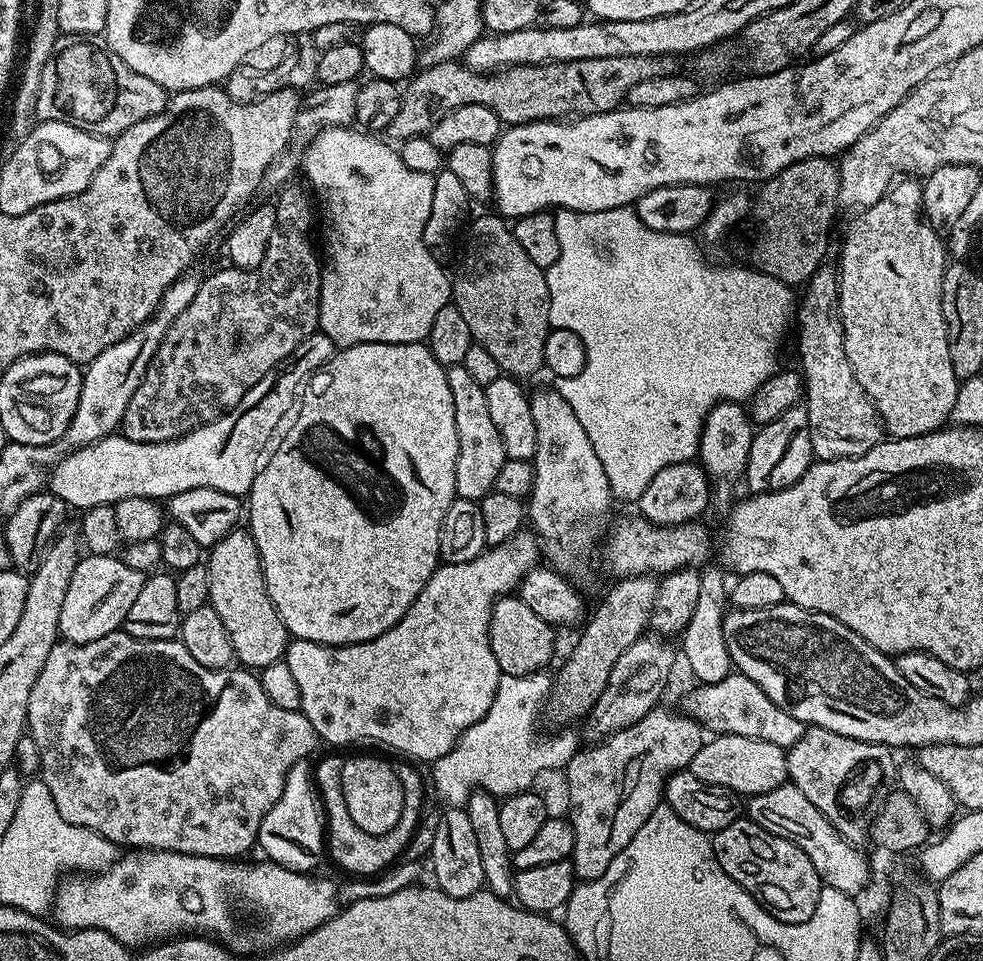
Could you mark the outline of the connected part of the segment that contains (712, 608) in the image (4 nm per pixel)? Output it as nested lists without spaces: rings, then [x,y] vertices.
[[[723,567],[707,568],[700,572],[698,606],[694,606],[694,615],[682,633],[682,660],[688,663],[689,670],[697,676],[700,684],[717,684],[726,679],[734,668],[724,637],[724,613],[730,604],[730,588],[727,583],[724,585]]]

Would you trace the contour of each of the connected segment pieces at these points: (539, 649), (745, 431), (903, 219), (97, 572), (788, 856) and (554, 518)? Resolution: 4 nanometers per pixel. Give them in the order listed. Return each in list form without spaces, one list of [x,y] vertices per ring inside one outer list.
[[[519,595],[501,596],[492,608],[492,617],[488,627],[490,650],[494,654],[494,658],[498,658],[498,666],[505,676],[525,676],[531,672],[547,669],[549,667],[547,664],[552,660],[552,651],[556,648],[555,634],[557,635],[553,625],[542,622],[542,618],[538,618],[538,614],[534,614],[534,610],[530,610],[530,606],[526,606],[526,602],[522,602]]]
[[[724,400],[716,404],[706,414],[706,422],[702,426],[700,435],[699,463],[703,464],[704,471],[712,485],[712,495],[715,503],[733,503],[732,491],[736,483],[744,480],[746,462],[750,458],[750,446],[754,435],[754,425],[750,419],[750,412],[743,403],[734,400]]]
[[[916,178],[893,183],[874,206],[857,211],[853,216],[856,217],[844,232],[838,271],[846,358],[850,358],[862,390],[866,390],[880,413],[889,437],[901,440],[936,432],[952,420],[961,385],[954,374],[954,362],[950,362],[948,327],[942,310],[942,278],[950,263],[945,241],[942,238],[940,241],[941,233],[924,214],[924,189]]]
[[[81,555],[74,566],[70,586],[66,586],[66,598],[62,601],[61,637],[70,644],[85,644],[117,631],[123,625],[130,606],[134,606],[134,598],[138,598],[138,590],[142,590],[145,579],[145,573],[130,570],[119,555]]]
[[[741,818],[730,822],[721,832],[712,836],[712,849],[726,874],[759,900],[768,913],[784,924],[801,924],[812,919],[818,906],[822,881],[814,862],[792,840],[782,838],[755,824],[753,820]]]
[[[555,387],[540,388],[530,396],[530,414],[534,414],[534,430],[538,434],[536,458],[532,470],[532,491],[526,500],[526,516],[530,528],[542,545],[542,552],[548,555],[547,563],[555,568],[561,576],[577,578],[588,572],[592,564],[592,555],[596,552],[596,543],[601,543],[606,532],[604,519],[614,505],[614,497],[610,490],[610,482],[606,478],[606,470],[602,470],[602,462],[598,454],[594,454],[594,446],[582,422],[578,422],[574,410],[570,410],[570,402],[562,398]]]

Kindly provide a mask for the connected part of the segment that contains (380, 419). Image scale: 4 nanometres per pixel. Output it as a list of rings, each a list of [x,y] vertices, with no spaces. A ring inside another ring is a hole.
[[[424,342],[355,344],[339,349],[335,356],[324,363],[324,367],[312,373],[303,389],[295,416],[287,425],[274,458],[270,458],[262,474],[254,478],[254,486],[246,497],[246,524],[248,520],[247,527],[258,546],[268,597],[276,608],[276,613],[282,618],[289,637],[319,644],[370,642],[378,638],[378,634],[386,634],[390,626],[404,617],[406,610],[410,610],[414,598],[422,594],[422,586],[430,582],[442,560],[442,522],[446,518],[446,510],[450,510],[453,500],[457,499],[454,466],[458,462],[458,430],[454,426],[454,398],[450,395],[448,373],[445,365],[434,358]]]

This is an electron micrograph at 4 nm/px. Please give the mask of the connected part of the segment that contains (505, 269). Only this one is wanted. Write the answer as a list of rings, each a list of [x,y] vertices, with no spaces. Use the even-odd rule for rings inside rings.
[[[491,215],[467,225],[468,245],[456,276],[454,272],[451,303],[466,318],[473,341],[494,357],[501,373],[525,378],[544,368],[544,347],[550,331],[548,278],[545,269],[534,266],[526,250],[518,246],[511,227],[499,215]]]

